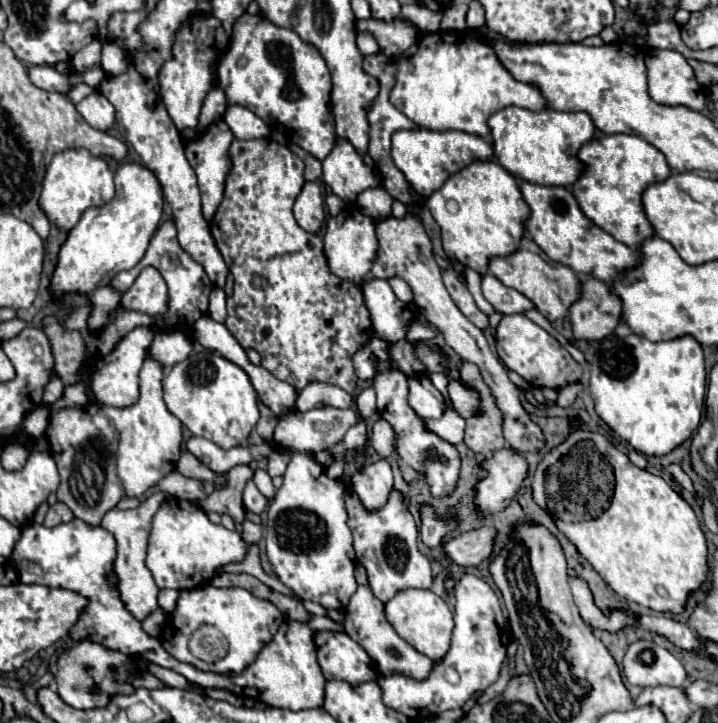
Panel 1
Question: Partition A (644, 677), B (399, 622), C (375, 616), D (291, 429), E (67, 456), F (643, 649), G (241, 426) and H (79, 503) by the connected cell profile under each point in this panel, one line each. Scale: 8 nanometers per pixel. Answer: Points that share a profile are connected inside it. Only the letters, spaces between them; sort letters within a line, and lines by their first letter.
A F
B
C
D
E H
G

